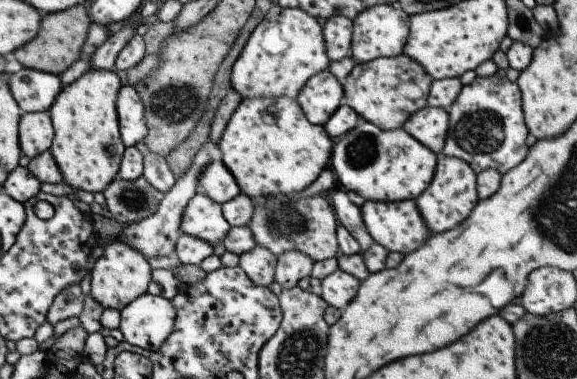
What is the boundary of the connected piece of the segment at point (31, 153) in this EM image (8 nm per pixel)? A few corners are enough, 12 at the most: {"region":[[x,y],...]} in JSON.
{"region":[[49,112],[23,114],[21,149],[33,160],[51,150]]}

